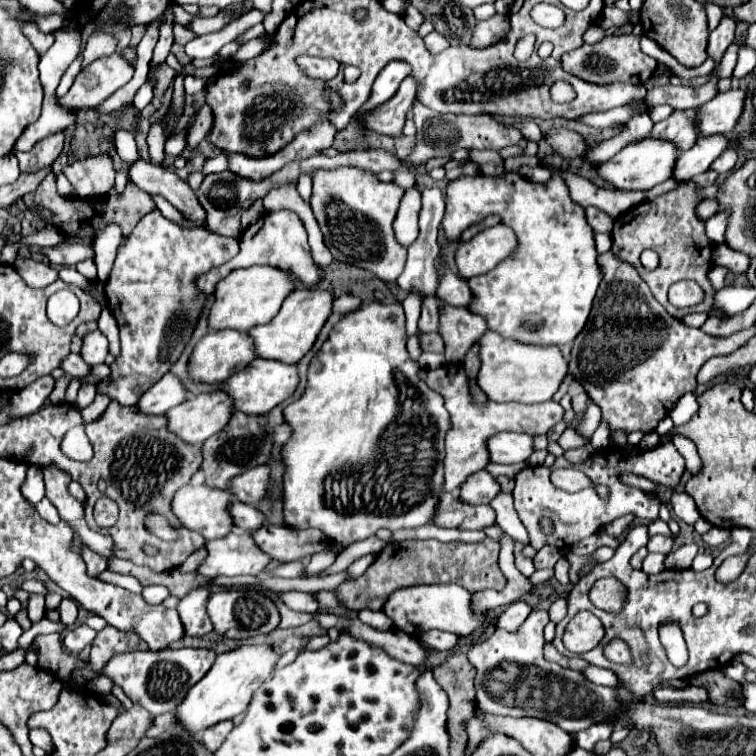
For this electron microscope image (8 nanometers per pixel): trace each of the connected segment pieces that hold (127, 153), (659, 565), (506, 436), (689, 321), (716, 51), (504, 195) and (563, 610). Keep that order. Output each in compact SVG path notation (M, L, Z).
M135 120L129 130L119 130L119 132L115 134L117 153L127 164L131 164L131 162L135 162L135 160L139 158L135 140L135 130L137 130L137 128L139 128L139 120Z
M648 553L646 558L643 561L642 570L648 574L659 574L665 570L665 561L666 556L658 553Z
M501 432L499 436L493 436L487 444L491 462L497 464L515 464L515 462L527 462L533 454L533 438L527 434L515 434L515 432Z
M689 312L687 316L681 318L681 322L685 326L691 326L691 328L701 328L701 324L707 320L707 314L699 314L699 312Z
M723 16L719 26L709 34L707 54L719 62L723 52L727 50L727 46L733 42L733 38L735 38L735 18Z
M507 172L503 178L489 178L485 174L477 176L461 176L447 184L447 210L443 218L443 228L449 241L459 240L461 232L487 218L489 214L501 216L503 224L515 230L519 244L511 258L503 260L499 268L475 276L469 280L469 286L475 294L469 310L487 318L491 330L499 332L503 338L515 338L527 344L537 346L561 346L583 330L587 316L593 306L593 298L601 284L601 268L597 264L597 250L591 226L585 222L583 208L575 204L569 196L569 188L559 174L553 174L549 182L531 182L521 178L519 174Z
M557 598L549 608L549 616L553 622L563 620L567 616L567 598Z

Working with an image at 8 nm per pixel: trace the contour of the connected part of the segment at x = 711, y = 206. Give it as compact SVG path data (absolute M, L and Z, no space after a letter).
M715 198L702 200L696 207L696 214L702 220L706 220L716 214L718 209L717 200Z

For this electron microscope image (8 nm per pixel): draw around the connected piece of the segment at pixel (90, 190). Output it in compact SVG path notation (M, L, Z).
M99 154L93 158L77 160L63 168L63 174L69 178L79 198L93 200L107 194L115 184L115 168L111 154Z

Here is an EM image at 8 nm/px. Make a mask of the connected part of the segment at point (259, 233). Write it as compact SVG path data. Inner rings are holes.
M277 210L277 212L263 214L255 224L251 224L247 230L243 231L239 246L239 254L235 258L231 258L227 264L199 276L199 280L197 280L199 290L213 294L215 284L219 280L223 280L231 270L260 264L277 266L281 270L293 272L299 278L299 282L303 282L307 286L313 286L313 284L319 282L319 268L311 260L311 252L309 252L309 244L307 244L307 230L305 230L301 218L293 210Z

